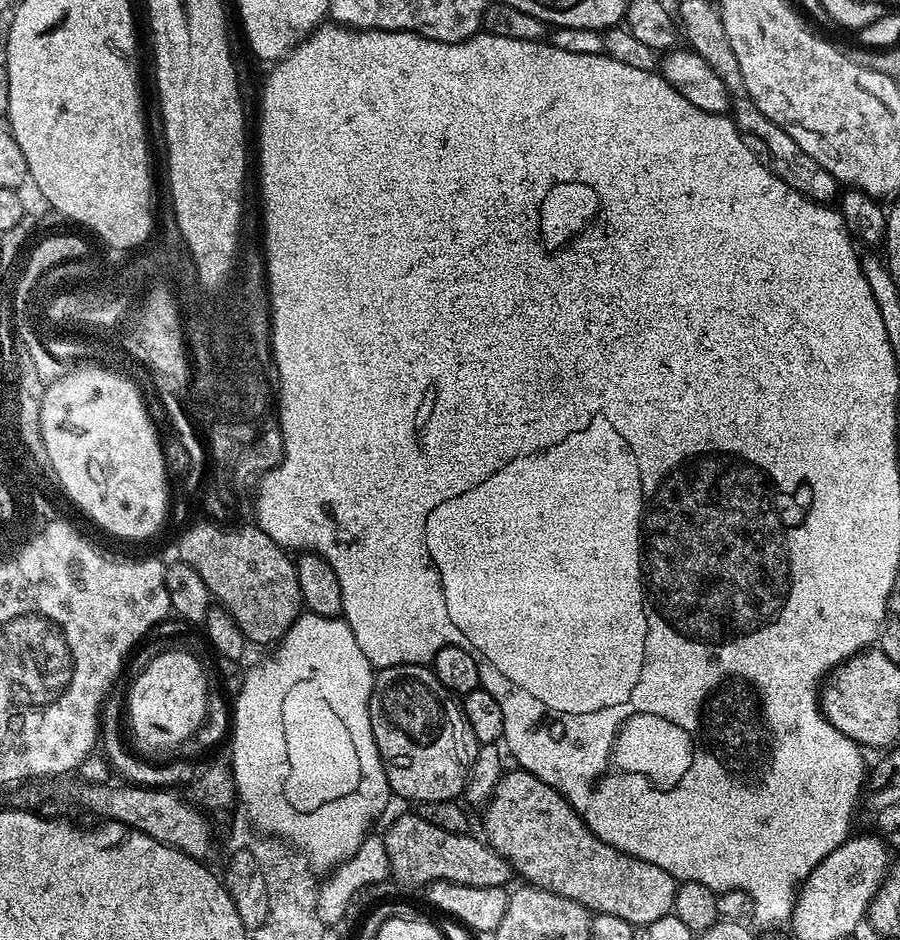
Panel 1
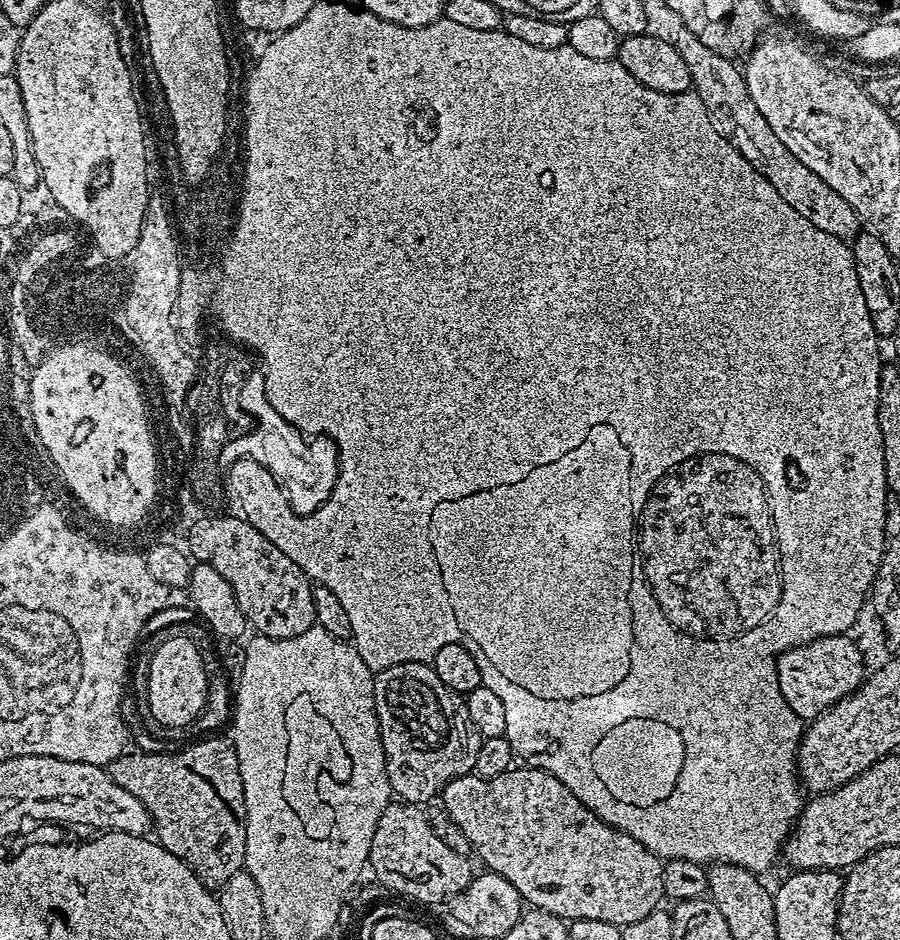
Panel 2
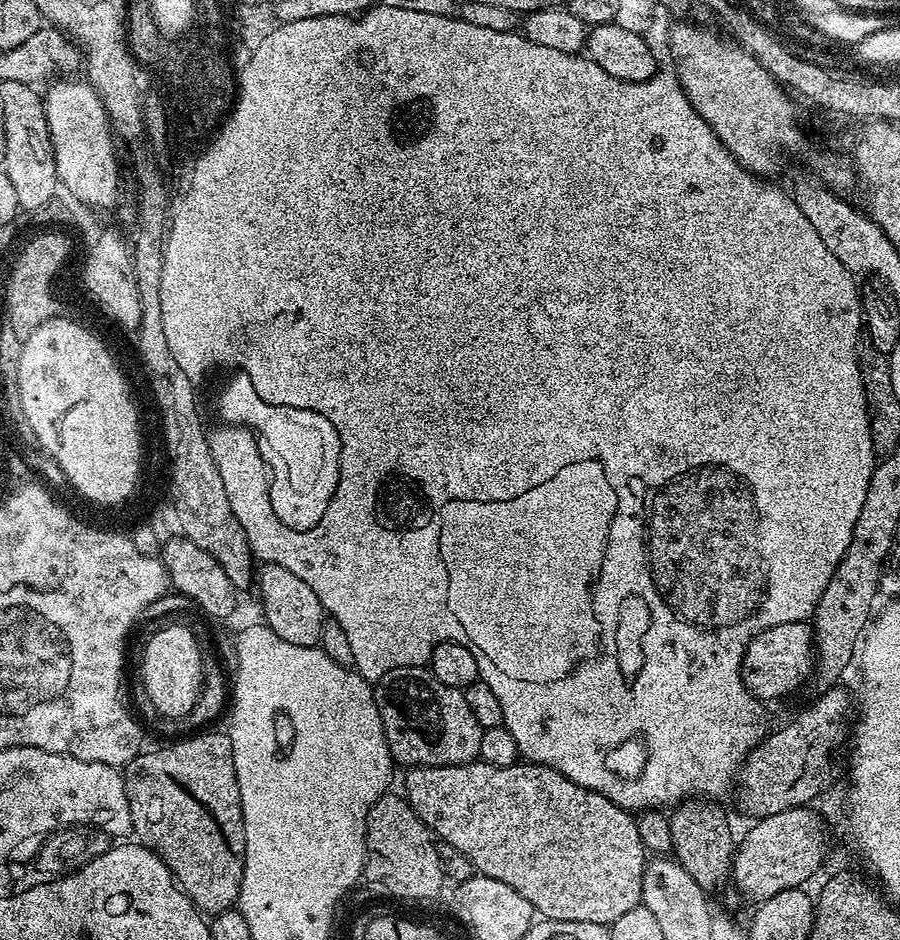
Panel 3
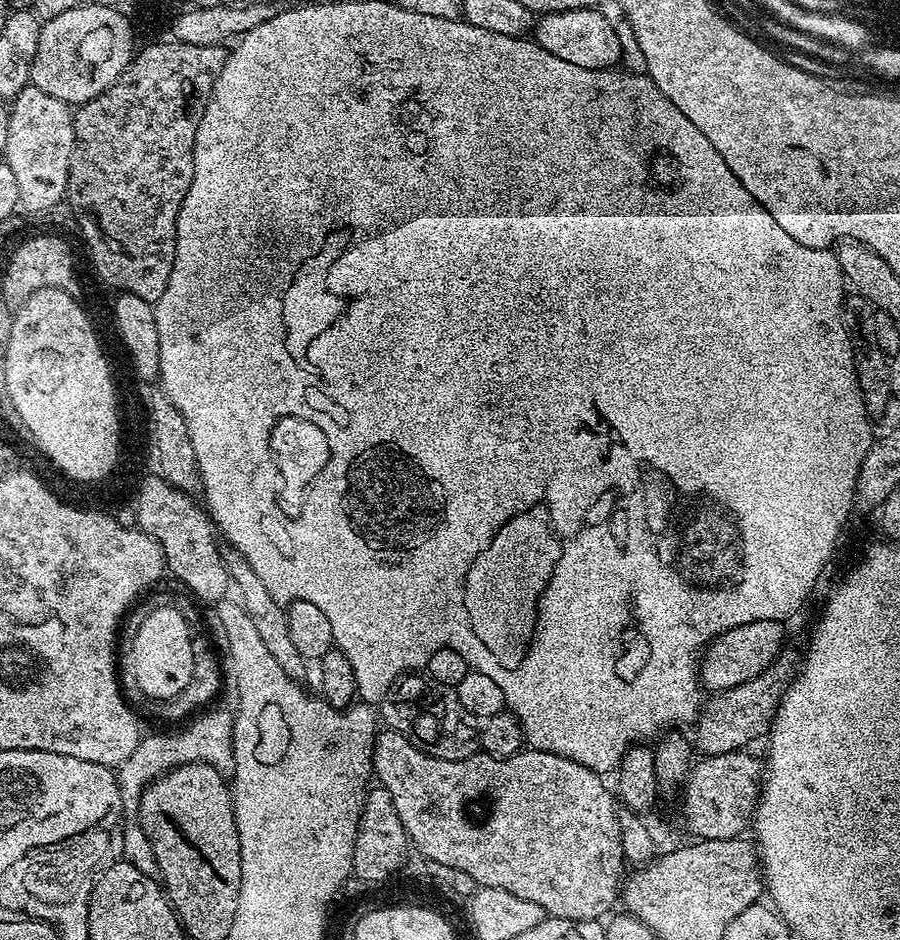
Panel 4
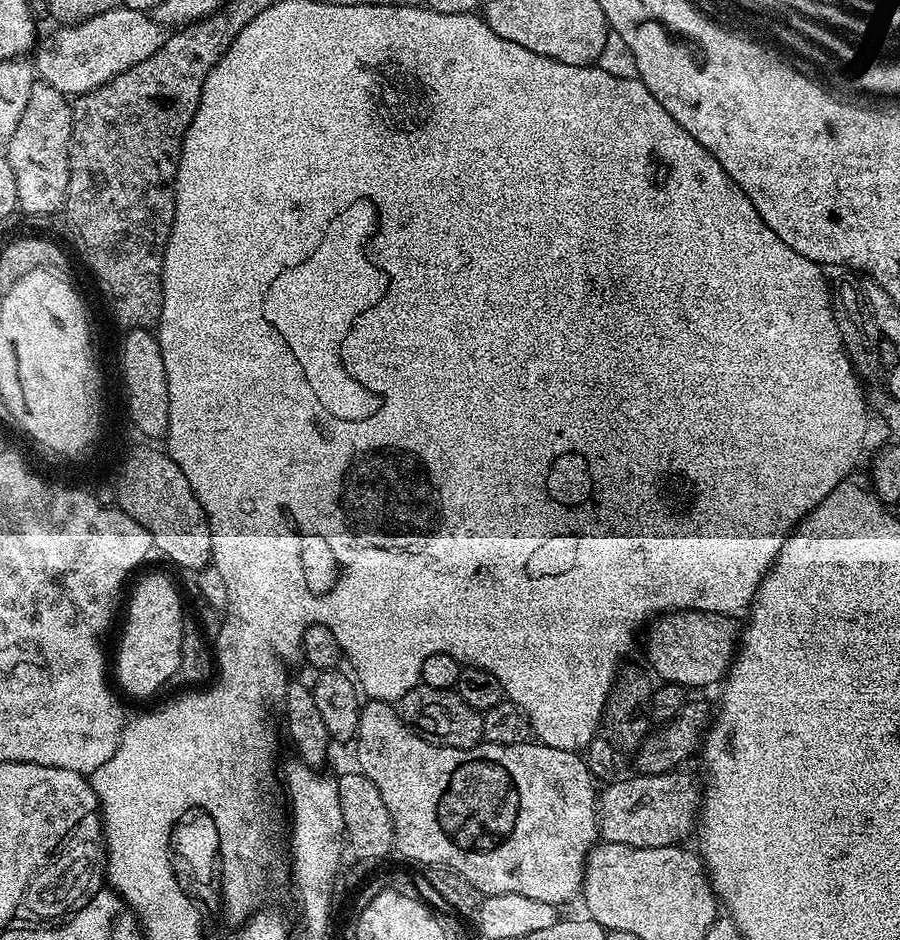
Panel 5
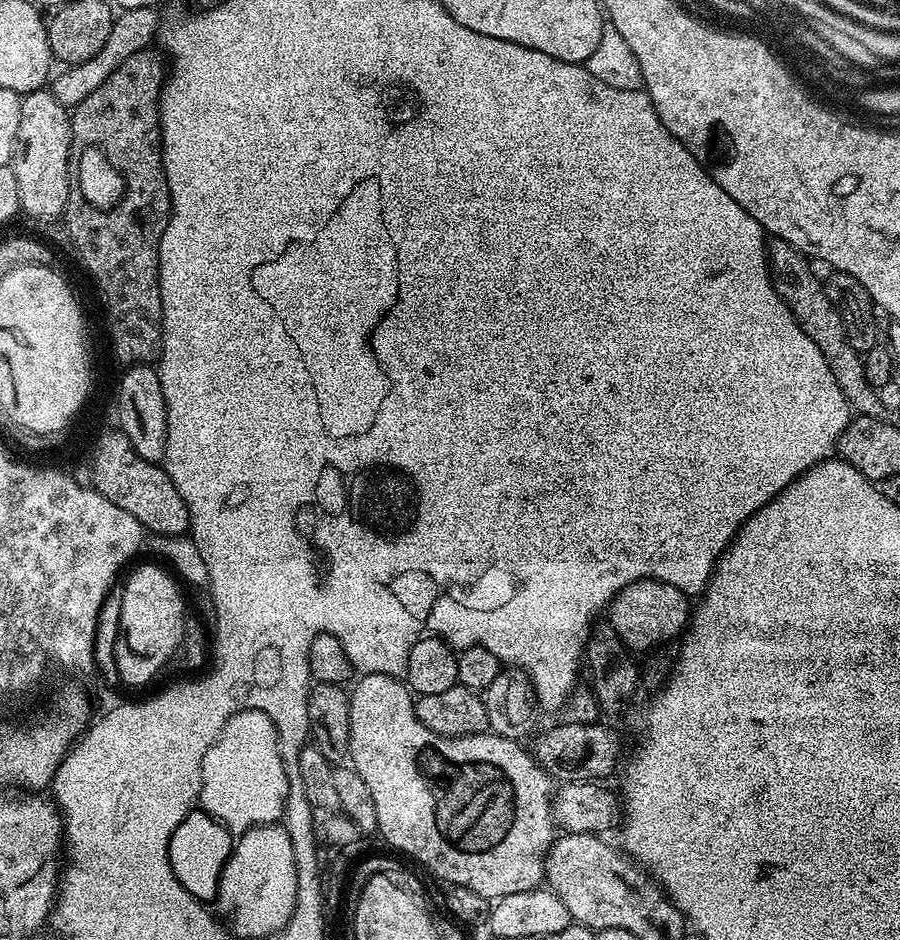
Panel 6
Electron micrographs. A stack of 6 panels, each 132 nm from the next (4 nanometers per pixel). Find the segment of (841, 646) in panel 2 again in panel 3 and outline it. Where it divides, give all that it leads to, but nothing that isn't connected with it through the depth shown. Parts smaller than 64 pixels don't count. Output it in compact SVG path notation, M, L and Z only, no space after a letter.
M805 621L782 622L782 626L774 626L770 630L762 630L748 644L744 652L744 661L740 666L740 676L744 679L746 690L750 690L753 696L761 702L776 700L779 696L788 696L800 683L807 681L814 672L814 643L813 630Z

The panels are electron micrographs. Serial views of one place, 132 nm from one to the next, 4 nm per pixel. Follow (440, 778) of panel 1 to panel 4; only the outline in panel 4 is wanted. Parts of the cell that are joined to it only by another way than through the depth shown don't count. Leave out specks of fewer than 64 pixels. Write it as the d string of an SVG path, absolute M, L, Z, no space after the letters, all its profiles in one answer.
M409 674L390 686L388 693L380 699L378 716L384 720L391 731L402 734L418 750L430 754L439 760L465 760L468 756L477 755L481 751L480 730L476 716L458 702L456 689L447 688L438 682L429 680L424 674Z

